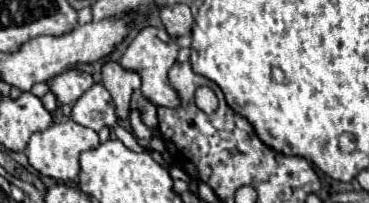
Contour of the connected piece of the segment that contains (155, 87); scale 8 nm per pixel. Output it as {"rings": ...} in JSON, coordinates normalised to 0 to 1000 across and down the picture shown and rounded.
{"rings":[[[393,133],[344,232],[339,271],[328,281],[328,330],[344,350],[366,350],[382,379],[382,458],[388,478],[415,507],[420,527],[480,527],[485,488],[474,468],[474,448],[458,419],[453,389],[453,350],[463,340],[463,320],[480,300],[480,202],[469,182],[458,182],[442,143],[420,143],[420,133]]]}

